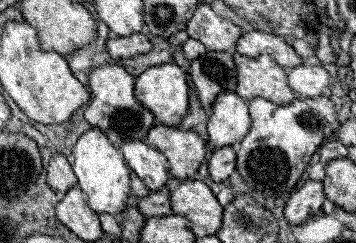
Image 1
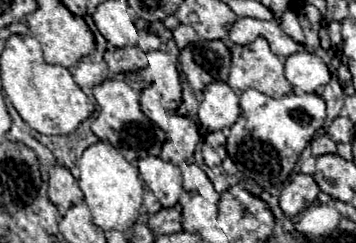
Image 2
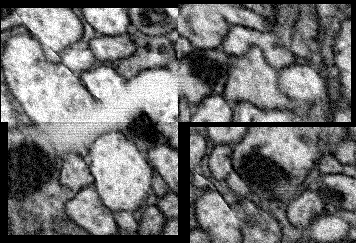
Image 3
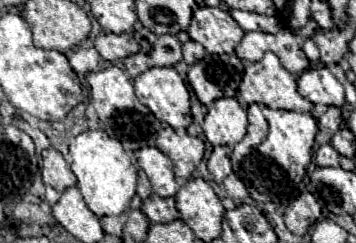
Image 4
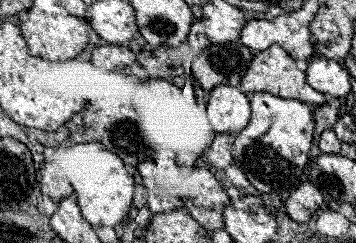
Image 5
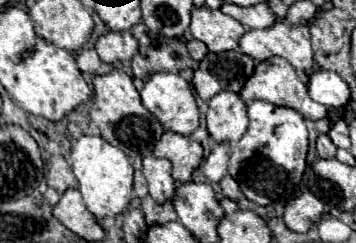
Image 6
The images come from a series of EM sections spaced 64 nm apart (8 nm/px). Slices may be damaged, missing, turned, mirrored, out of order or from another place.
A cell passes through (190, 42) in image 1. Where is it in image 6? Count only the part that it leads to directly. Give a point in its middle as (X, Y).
(198, 50)

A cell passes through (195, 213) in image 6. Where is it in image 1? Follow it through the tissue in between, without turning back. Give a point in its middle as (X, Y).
(194, 201)

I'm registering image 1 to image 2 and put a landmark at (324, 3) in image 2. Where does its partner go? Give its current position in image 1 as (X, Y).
(335, 22)

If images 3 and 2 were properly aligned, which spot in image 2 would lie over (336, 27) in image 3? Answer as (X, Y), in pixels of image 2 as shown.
(343, 10)

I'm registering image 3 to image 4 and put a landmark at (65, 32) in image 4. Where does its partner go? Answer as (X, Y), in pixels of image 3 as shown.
(58, 35)

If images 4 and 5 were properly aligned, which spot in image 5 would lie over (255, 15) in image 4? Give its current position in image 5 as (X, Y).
(257, 4)

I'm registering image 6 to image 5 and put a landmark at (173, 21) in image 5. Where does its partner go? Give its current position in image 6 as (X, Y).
(173, 8)

